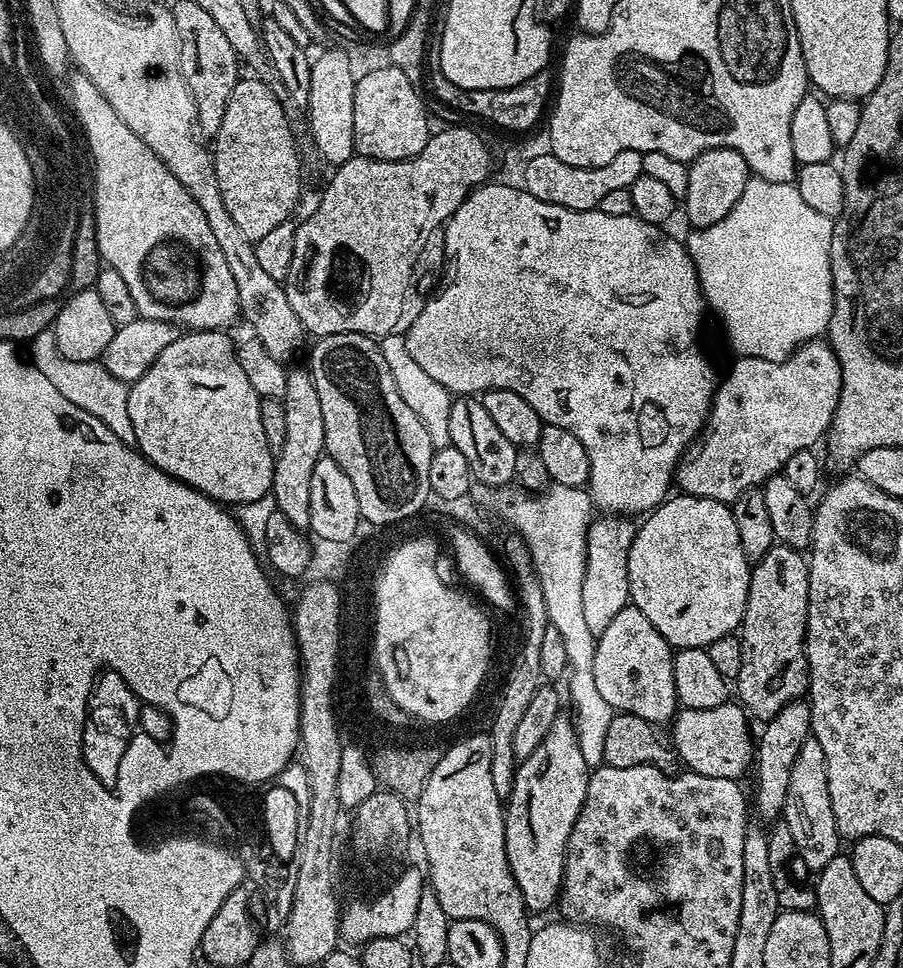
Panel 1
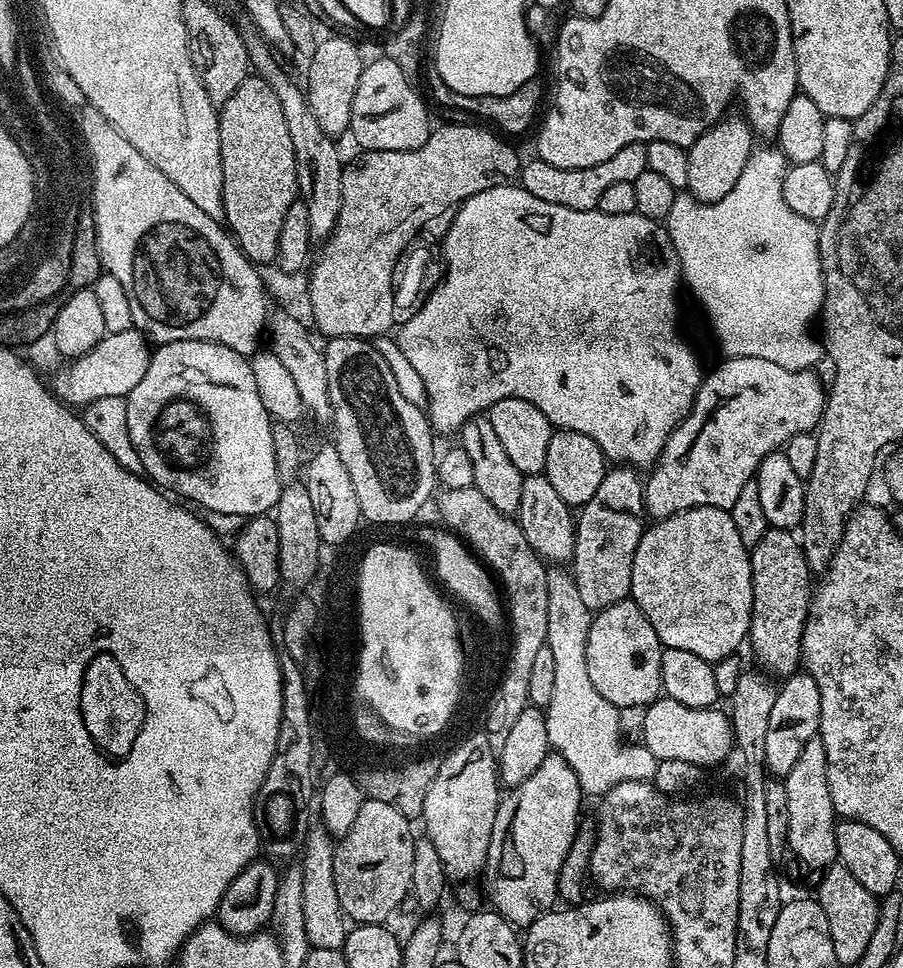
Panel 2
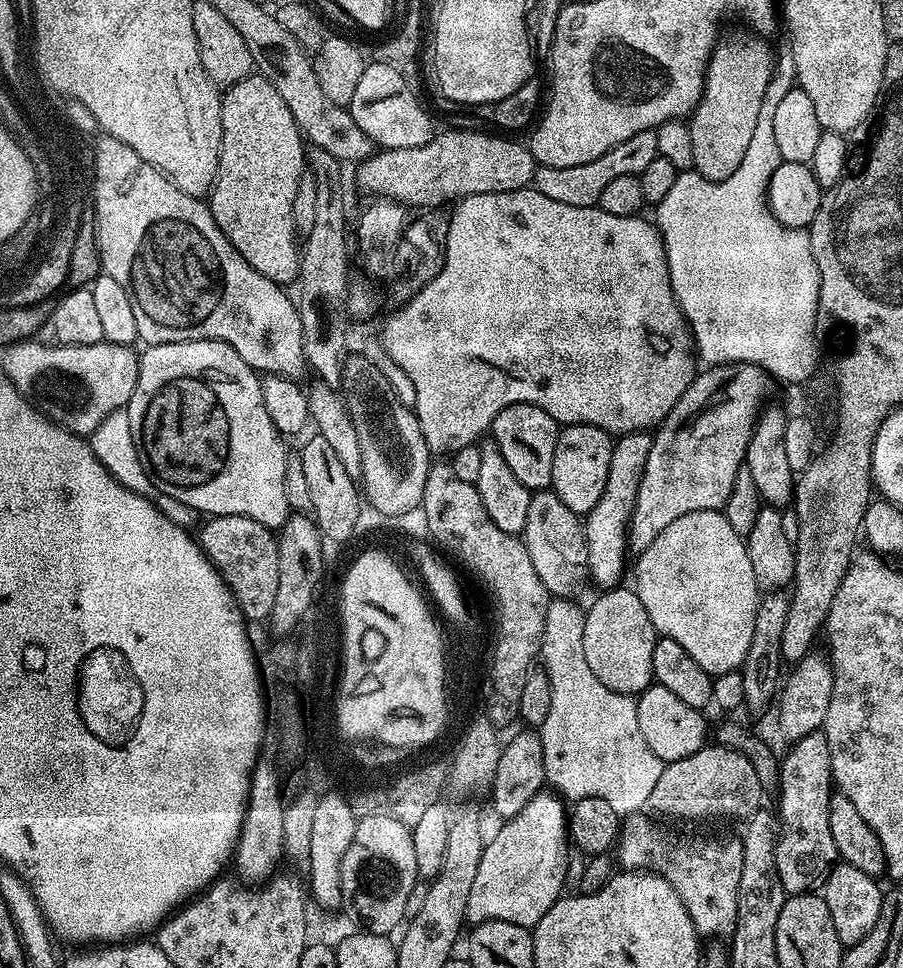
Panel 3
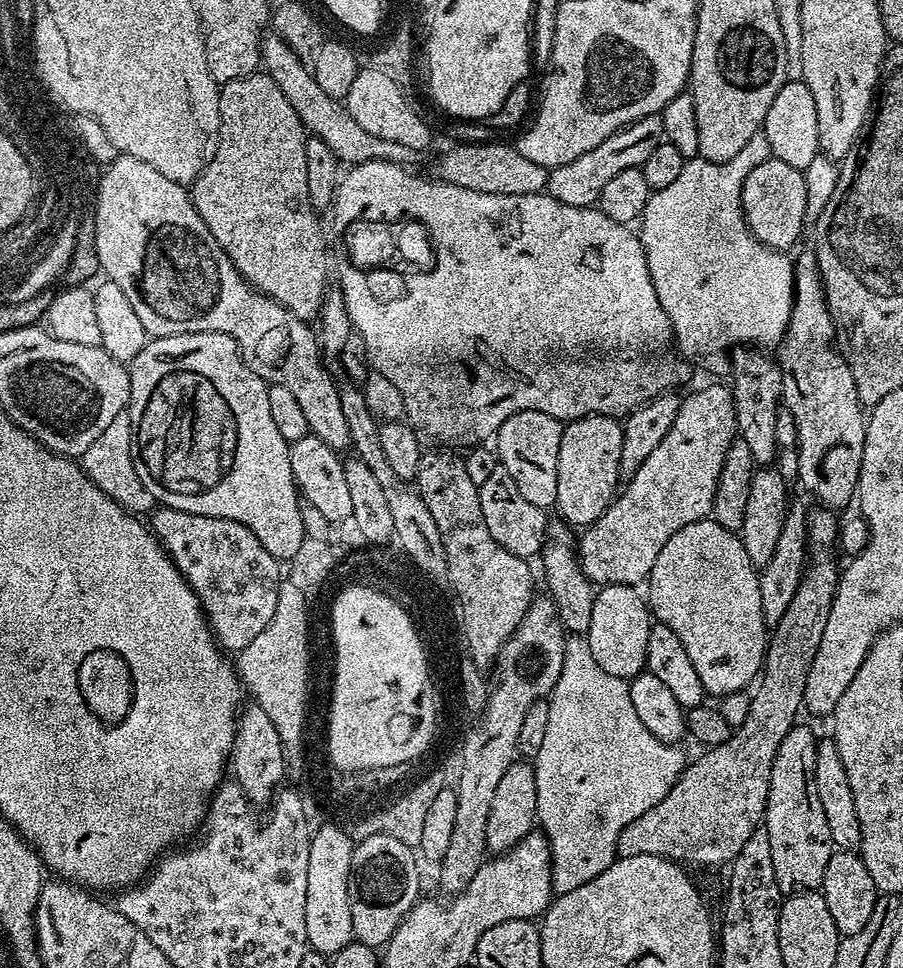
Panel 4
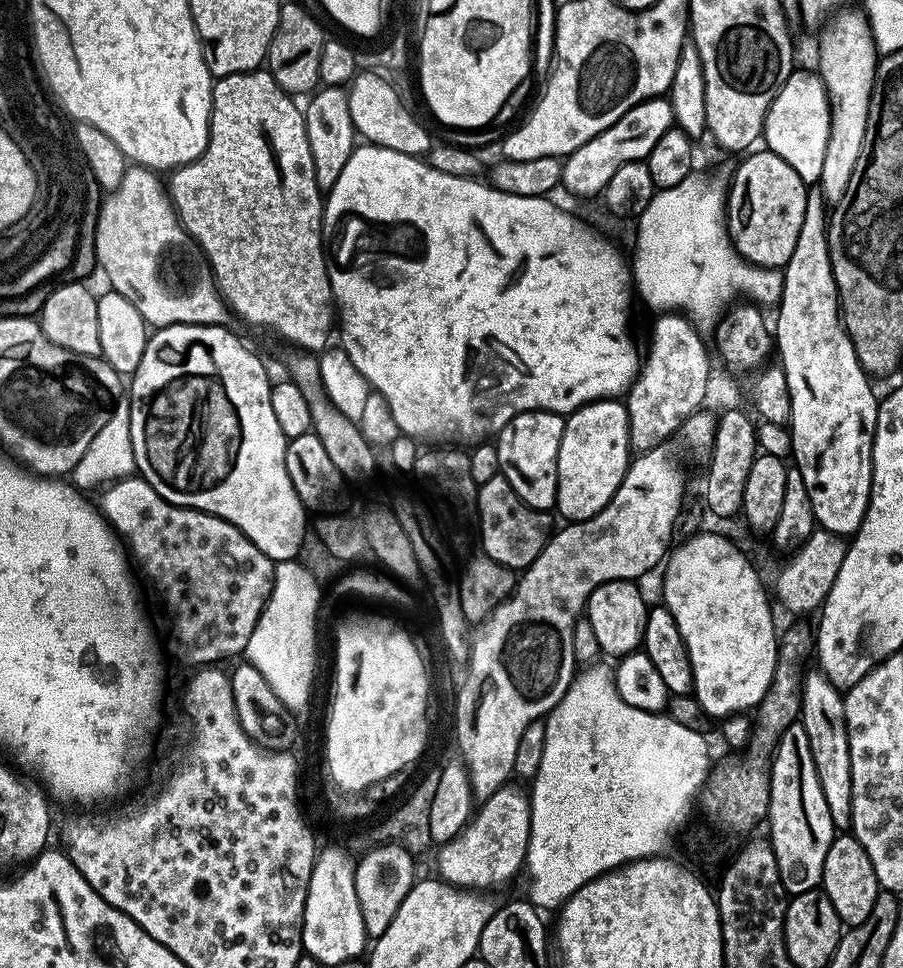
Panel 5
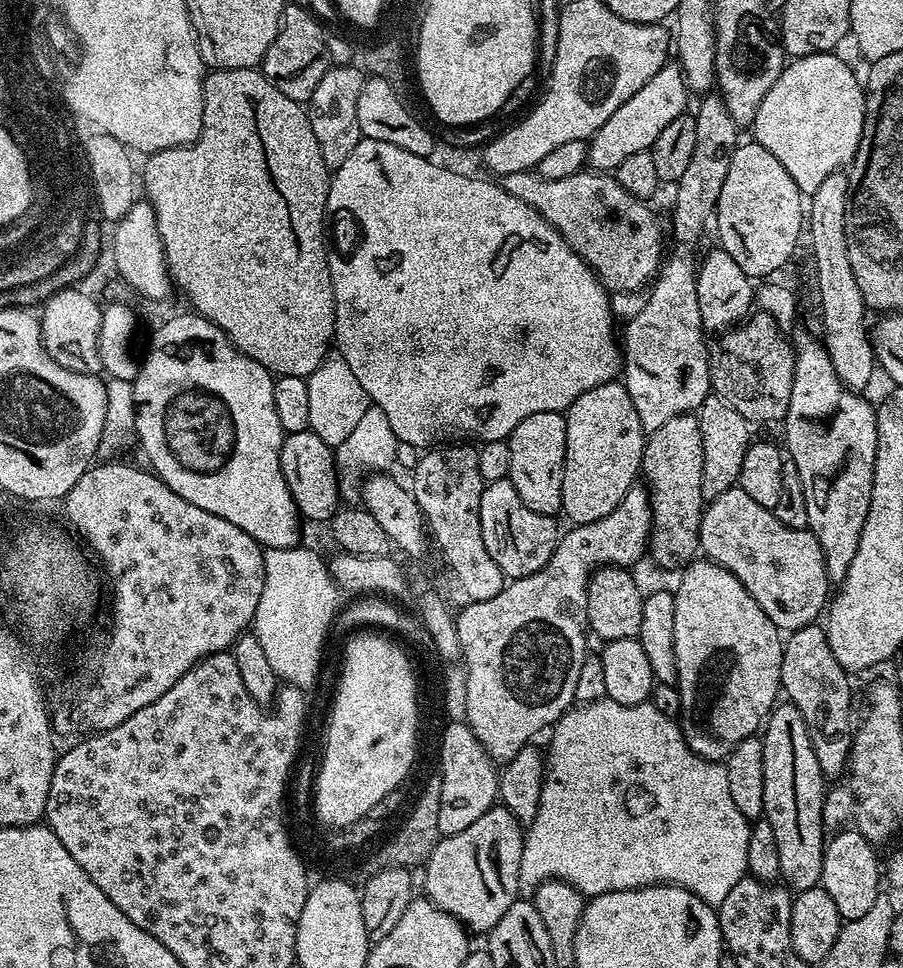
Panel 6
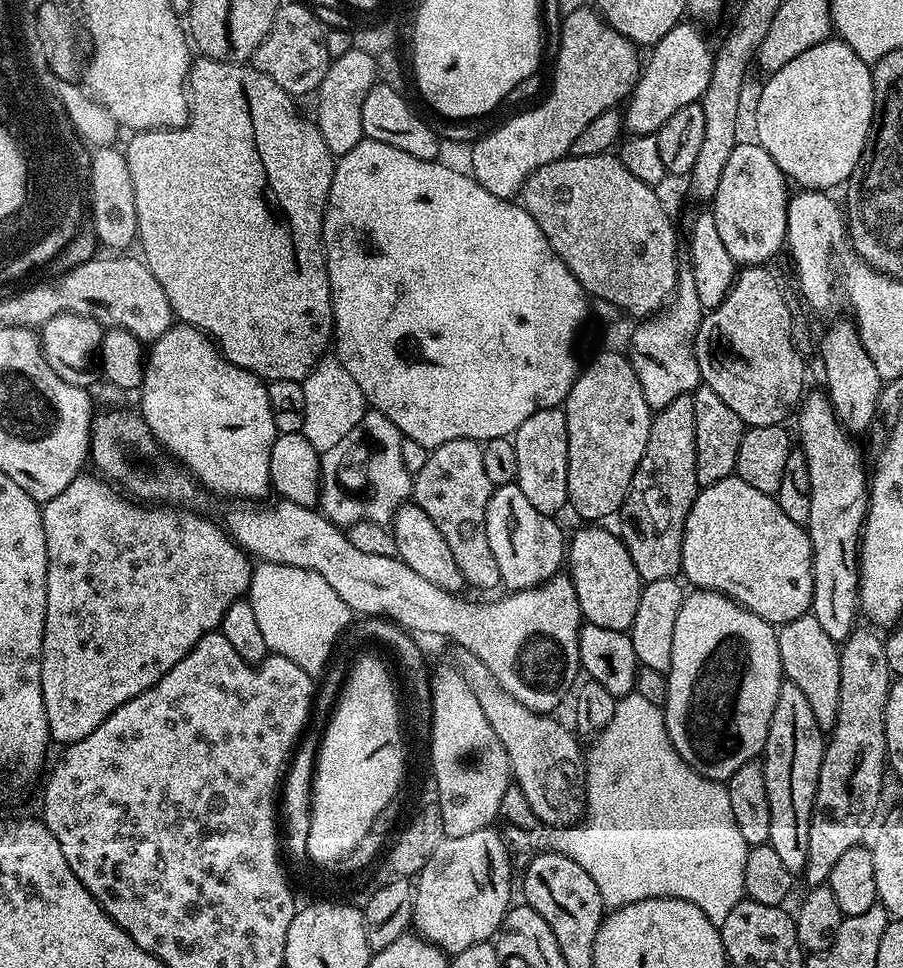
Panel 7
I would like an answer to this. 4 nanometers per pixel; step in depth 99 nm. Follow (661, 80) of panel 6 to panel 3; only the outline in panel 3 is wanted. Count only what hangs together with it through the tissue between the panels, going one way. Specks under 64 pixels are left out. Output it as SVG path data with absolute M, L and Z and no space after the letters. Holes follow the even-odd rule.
M655 131L634 134L634 138L606 150L602 158L594 158L594 162L582 162L582 166L539 165L536 170L534 187L543 196L550 198L550 202L563 202L565 206L591 208L599 205L603 188L613 178L622 178L622 174L640 176L642 170L646 170L646 166L650 166L650 162L654 162L654 158L659 154Z

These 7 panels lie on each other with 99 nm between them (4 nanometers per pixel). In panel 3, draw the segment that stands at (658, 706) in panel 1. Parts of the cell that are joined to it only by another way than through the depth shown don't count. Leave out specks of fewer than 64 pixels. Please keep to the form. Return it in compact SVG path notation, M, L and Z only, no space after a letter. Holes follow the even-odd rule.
M617 586L601 591L600 597L593 602L592 605L587 605L584 613L584 629L582 630L582 647L586 653L586 663L589 664L590 670L594 670L594 678L598 678L598 682L602 682L602 686L610 686L610 690L621 692L627 696L635 697L641 692L648 689L648 685L653 683L652 667L654 666L654 646L658 639L656 627L650 622L650 614L646 614L646 606L642 606L642 598L638 598L638 594L631 587L624 588L625 586Z

